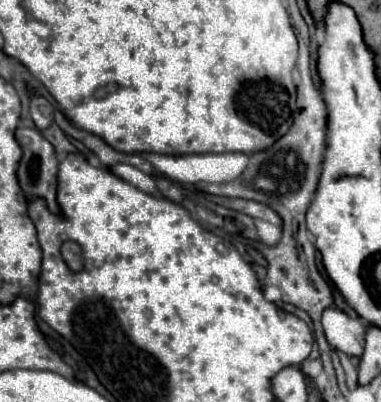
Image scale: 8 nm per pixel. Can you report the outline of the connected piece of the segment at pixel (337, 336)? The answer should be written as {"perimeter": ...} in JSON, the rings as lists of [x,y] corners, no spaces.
{"perimeter":[[[329,307],[323,311],[323,329],[331,347],[347,355],[361,355],[365,345],[365,327],[359,319],[343,313],[341,309]]]}

